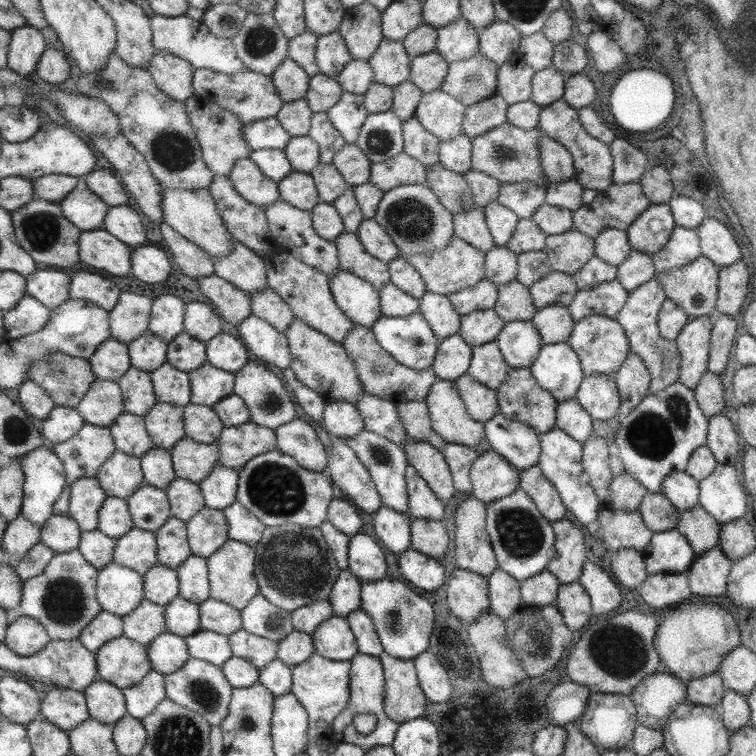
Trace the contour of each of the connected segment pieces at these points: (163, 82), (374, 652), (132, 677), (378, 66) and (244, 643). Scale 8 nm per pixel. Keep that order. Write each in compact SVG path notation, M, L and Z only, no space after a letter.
M157 50L148 71L163 92L184 103L195 93L194 69L183 57L168 50Z
M361 607L346 617L350 621L350 627L358 637L358 651L363 654L379 657L385 651L378 629L374 623L374 617Z
M125 635L104 644L97 651L96 656L98 659L99 678L110 681L122 689L131 688L139 684L154 669L148 647Z
M384 38L378 51L369 60L374 68L374 80L390 87L398 87L409 80L412 59L403 40Z
M243 628L230 635L230 643L235 656L250 660L261 670L278 658L278 641Z

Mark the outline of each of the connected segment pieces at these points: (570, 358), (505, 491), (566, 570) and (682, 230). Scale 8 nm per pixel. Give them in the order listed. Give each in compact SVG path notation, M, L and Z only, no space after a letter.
M566 343L545 344L531 370L539 385L558 402L577 399L577 391L585 374L577 355Z
M492 450L479 455L471 469L472 496L488 504L511 496L521 488L522 471Z
M568 519L553 521L552 524L557 537L556 555L547 569L555 573L562 584L575 583L585 563L583 534Z
M675 225L659 252L651 255L655 273L689 264L700 255L696 230Z

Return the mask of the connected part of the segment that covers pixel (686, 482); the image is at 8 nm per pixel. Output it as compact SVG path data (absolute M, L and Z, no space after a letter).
M685 471L670 472L661 483L661 494L678 512L698 504L698 481Z

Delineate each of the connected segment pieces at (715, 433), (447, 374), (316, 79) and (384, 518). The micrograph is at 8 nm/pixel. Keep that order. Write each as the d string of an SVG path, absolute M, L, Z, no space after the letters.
M722 413L708 418L706 443L704 444L716 463L733 465L739 451L738 432Z
M455 334L441 340L438 356L432 368L440 380L456 382L468 374L473 359L474 348L467 344L459 334Z
M320 72L311 77L306 99L315 113L328 112L342 99L344 91L336 76Z
M383 505L376 513L372 525L379 540L387 545L394 558L412 548L413 517L405 512Z

